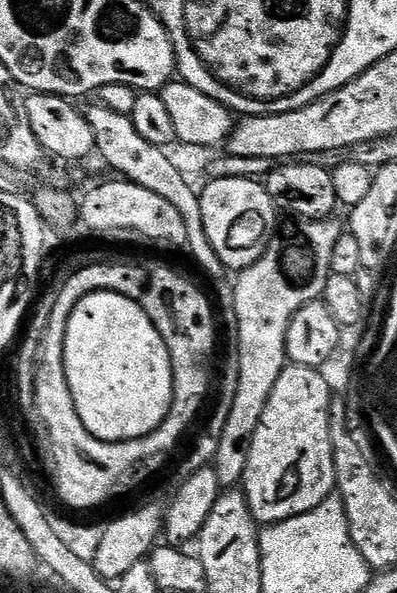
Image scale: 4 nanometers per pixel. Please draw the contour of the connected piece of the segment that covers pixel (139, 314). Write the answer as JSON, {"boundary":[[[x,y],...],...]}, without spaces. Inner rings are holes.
{"boundary":[[[115,292],[83,296],[75,312],[71,312],[67,336],[63,341],[63,355],[67,384],[75,400],[79,420],[83,420],[91,436],[104,442],[130,442],[161,429],[173,403],[171,356],[167,352],[167,344],[163,344],[163,336],[159,336],[138,299],[119,296]]]}

